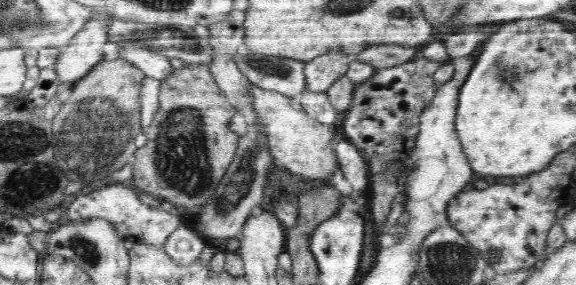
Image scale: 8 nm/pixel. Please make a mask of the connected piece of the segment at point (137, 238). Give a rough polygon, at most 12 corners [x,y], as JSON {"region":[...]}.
{"region":[[128,183],[79,195],[66,221],[106,219],[122,242],[162,247],[184,224]]}

